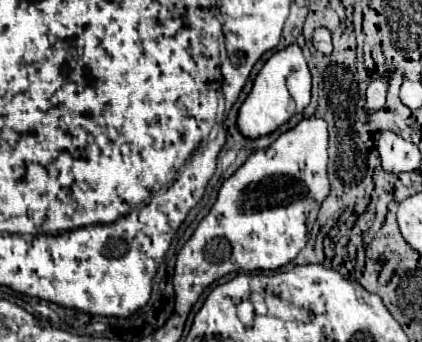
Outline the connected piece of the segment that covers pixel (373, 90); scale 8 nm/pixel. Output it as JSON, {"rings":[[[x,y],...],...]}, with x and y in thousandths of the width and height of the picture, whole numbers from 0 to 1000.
{"rings":[[[908,211],[893,234],[884,234],[870,257],[870,322],[898,322],[912,310],[912,287],[917,287],[917,257],[922,257],[922,228],[931,211]]]}

